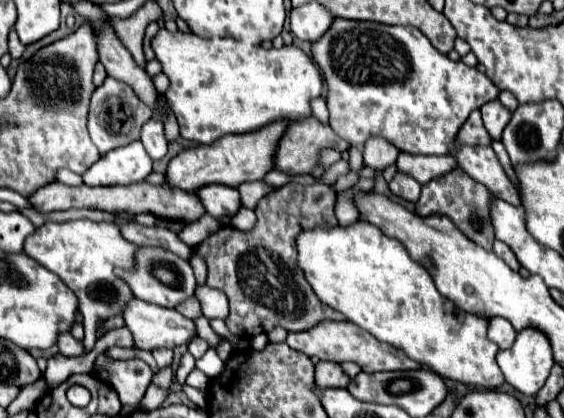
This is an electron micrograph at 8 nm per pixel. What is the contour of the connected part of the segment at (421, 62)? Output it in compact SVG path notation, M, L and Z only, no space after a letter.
M335 19L335 23L331 25L331 29L329 29L319 41L313 43L313 61L321 67L321 73L323 73L325 83L327 83L327 107L329 107L329 113L331 113L329 125L331 125L331 129L333 129L341 139L345 139L349 145L355 145L355 147L363 149L363 145L365 145L365 141L367 141L369 137L383 137L383 139L387 139L389 143L393 143L399 151L405 151L405 153L411 153L411 155L445 155L445 153L451 153L451 155L457 157L459 167L465 169L475 181L479 181L479 183L483 183L485 187L489 187L489 191L491 191L497 199L503 199L503 201L507 201L507 203L511 203L511 205L521 205L521 197L519 197L517 189L513 187L513 183L509 181L509 177L505 175L505 171L501 169L501 165L497 163L495 153L493 153L491 147L457 147L457 145L455 145L455 135L457 135L459 127L465 123L465 119L469 117L469 113L475 111L475 109L479 109L479 107L485 105L487 101L497 99L497 95L499 95L499 89L493 85L491 79L487 79L485 73L477 71L475 67L465 65L463 61L451 61L447 55L437 53L437 49L429 43L429 39L427 39L419 29L415 29L415 27L411 27L411 25L383 25L383 23L375 23L375 21L353 21L353 19Z

